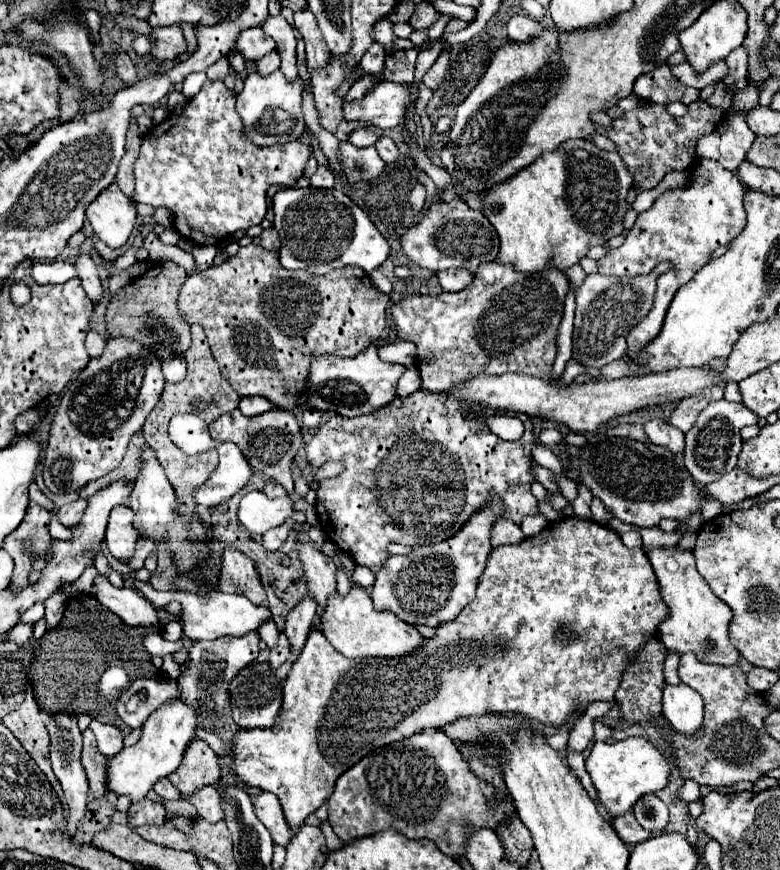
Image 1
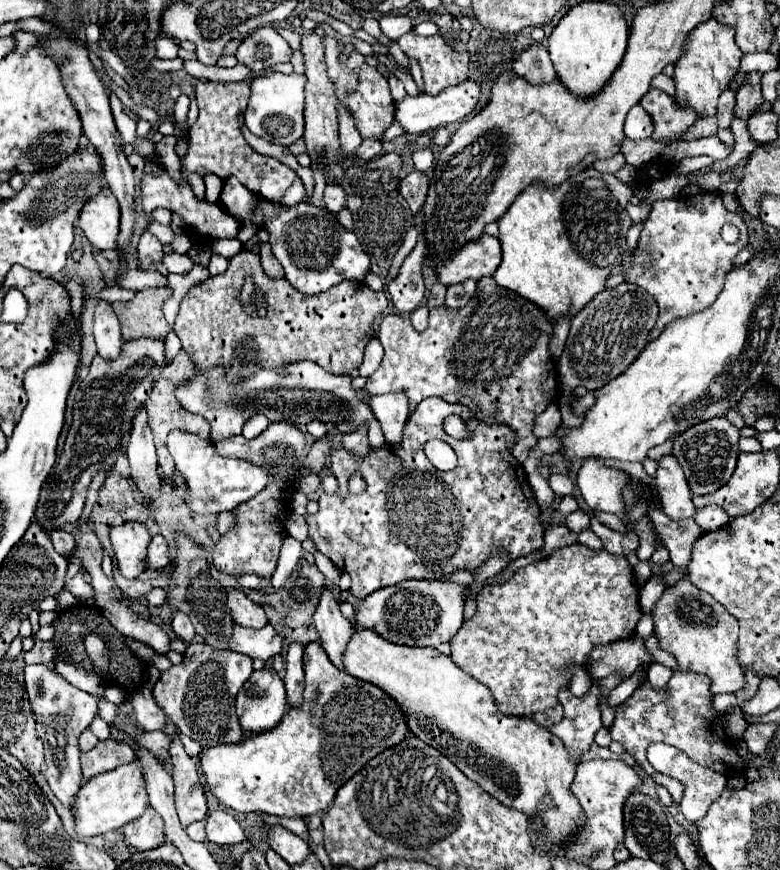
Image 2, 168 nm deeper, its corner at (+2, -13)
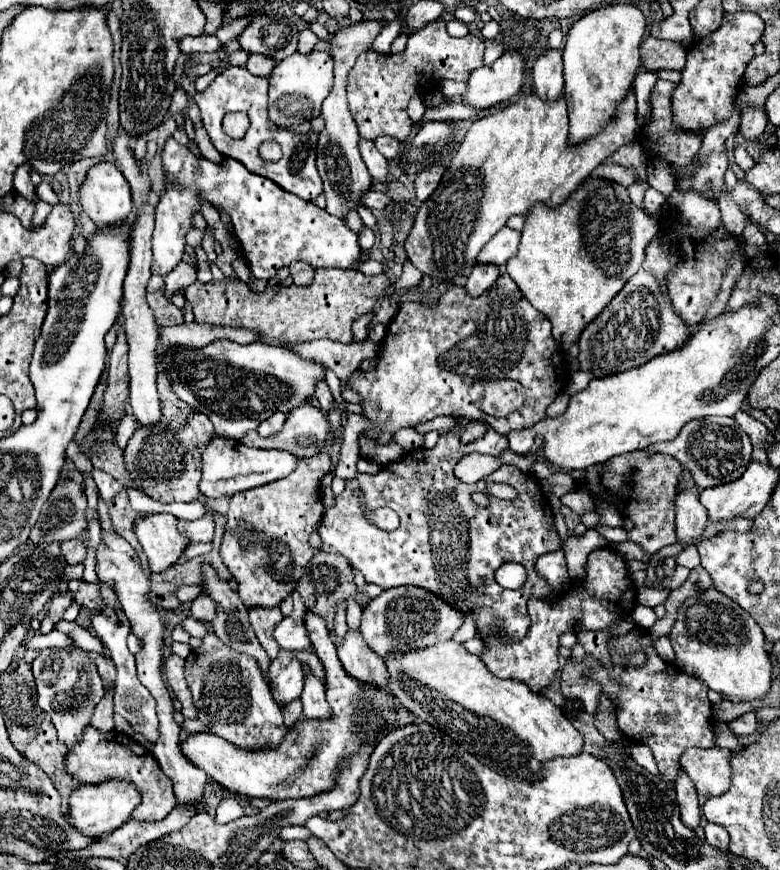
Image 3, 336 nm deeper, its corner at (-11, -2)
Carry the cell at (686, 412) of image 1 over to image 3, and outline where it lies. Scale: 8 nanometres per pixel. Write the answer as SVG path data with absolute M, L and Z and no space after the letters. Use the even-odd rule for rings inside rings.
M638 450L612 458L606 464L592 466L590 470L586 470L584 484L580 482L574 492L564 494L560 501L578 516L596 510L596 500L614 504L624 518L630 518L634 522L634 528L628 532L630 540L640 544L642 550L652 556L660 548L676 542L674 500L680 490L680 478L682 466L678 466L674 458L660 452L648 454L646 450Z

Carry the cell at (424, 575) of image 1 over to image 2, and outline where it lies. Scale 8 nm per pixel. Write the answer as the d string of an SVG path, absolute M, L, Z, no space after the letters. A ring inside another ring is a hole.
M407 579L397 585L377 589L365 597L357 609L355 623L361 623L385 639L399 645L415 645L415 647L435 647L439 643L449 641L463 623L463 607L465 607L465 585L439 581L439 579Z

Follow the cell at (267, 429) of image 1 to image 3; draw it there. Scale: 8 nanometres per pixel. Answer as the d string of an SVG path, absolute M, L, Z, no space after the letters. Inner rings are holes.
M302 404L288 414L280 434L274 438L262 438L256 430L252 430L242 438L242 444L252 448L288 450L294 456L304 458L320 454L328 444L332 444L330 440L332 430L324 412L314 404Z

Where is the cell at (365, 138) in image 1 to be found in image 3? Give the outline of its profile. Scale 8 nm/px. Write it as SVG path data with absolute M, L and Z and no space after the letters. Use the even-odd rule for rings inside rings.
M382 136L382 138L378 138L374 144L376 144L376 148L380 150L380 154L382 154L384 158L388 158L388 160L392 160L392 158L396 158L396 156L398 156L398 150L400 150L400 142L398 142L396 138L390 138L390 136Z

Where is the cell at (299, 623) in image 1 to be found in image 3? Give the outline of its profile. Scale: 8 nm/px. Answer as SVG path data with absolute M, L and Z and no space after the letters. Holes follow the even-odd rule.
M306 676L306 684L300 700L304 704L306 720L326 720L332 716L332 710L324 696L324 686L316 676Z

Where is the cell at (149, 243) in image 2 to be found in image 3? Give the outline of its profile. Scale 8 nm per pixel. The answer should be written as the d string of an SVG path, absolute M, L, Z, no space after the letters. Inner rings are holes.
M174 138L166 140L162 162L168 172L168 190L160 196L160 202L156 206L156 228L152 234L152 274L166 276L174 270L178 260L182 260L184 246L186 246L186 232L192 228L194 214L200 212L202 202L210 202L216 210L224 210L234 226L234 234L250 262L250 270L256 278L270 280L276 276L276 272L284 266L290 266L296 260L308 262L312 268L352 268L360 260L360 244L358 236L346 226L346 222L330 216L326 210L318 208L312 202L306 202L290 192L284 192L282 188L274 186L270 180L256 176L246 170L238 160L224 158L220 164L210 162L202 156L192 154L186 146L178 144Z

